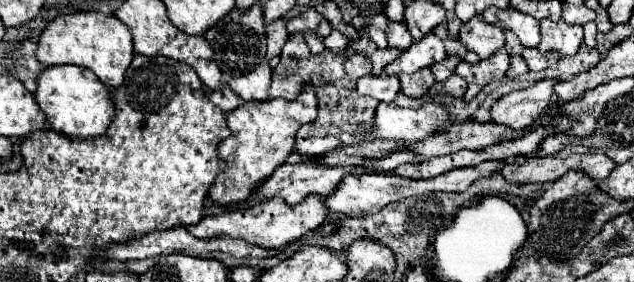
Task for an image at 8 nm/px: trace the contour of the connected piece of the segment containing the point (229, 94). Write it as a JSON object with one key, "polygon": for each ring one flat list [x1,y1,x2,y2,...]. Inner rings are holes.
{"polygon":[[224,84,220,90,212,90,210,92,210,100,218,108,222,108,224,112,232,112,234,108,238,108,242,104,242,100,238,100,238,94,234,94,228,84]]}

